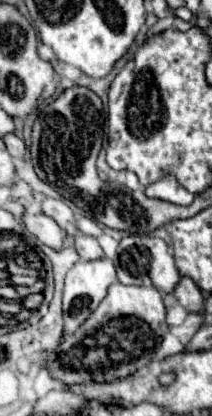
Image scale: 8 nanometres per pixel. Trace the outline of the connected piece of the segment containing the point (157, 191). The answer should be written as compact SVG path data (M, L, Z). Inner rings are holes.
M164 175L162 179L150 183L146 187L146 195L156 197L156 199L164 199L164 201L170 201L176 205L190 205L190 201L194 199L194 195L190 191L186 191L174 175Z

